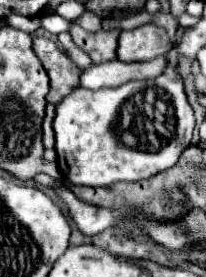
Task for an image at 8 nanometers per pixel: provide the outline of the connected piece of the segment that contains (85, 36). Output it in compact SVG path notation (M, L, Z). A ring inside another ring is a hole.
M77 22L69 24L69 34L71 34L73 42L91 58L93 64L115 60L119 32L121 32L119 28L99 30L99 32L87 32Z

